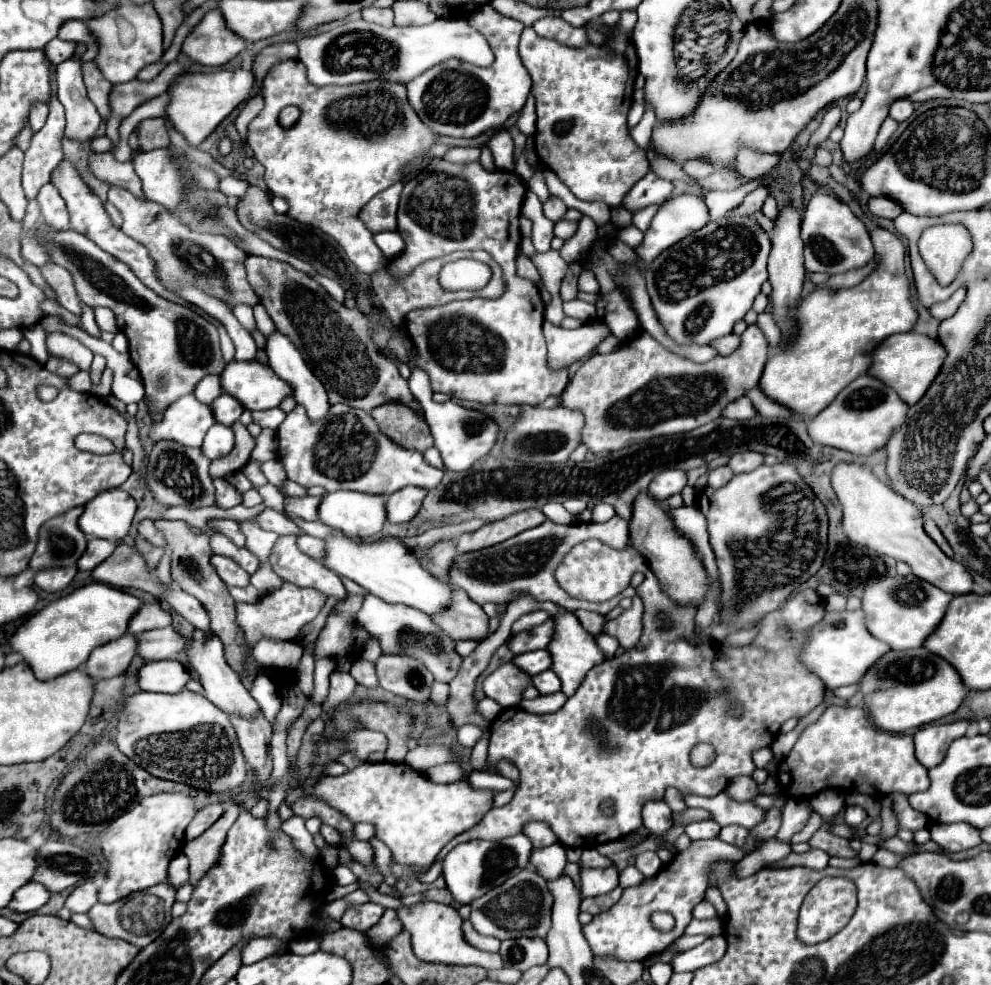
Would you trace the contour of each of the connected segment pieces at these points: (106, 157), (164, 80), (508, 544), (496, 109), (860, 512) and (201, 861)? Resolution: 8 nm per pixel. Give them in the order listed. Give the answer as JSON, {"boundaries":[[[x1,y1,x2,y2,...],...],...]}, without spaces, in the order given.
{"boundaries":[[[107,151,107,153,93,153,87,161,87,167,89,173,99,181,105,181,107,185,115,185,115,187,125,187,127,191,133,191,133,195,137,195,139,199,145,199,141,191,141,181,133,171,131,161,121,163,113,157,111,151]],[[183,55,177,57,177,61,169,63,167,69,153,81,149,83,143,83,139,79,133,79,129,83,123,83,123,85,113,85,111,89,111,99,109,99,109,109,111,109,111,117,109,121,105,121,107,125,107,131,105,135,111,139,113,143,113,149,119,147,119,141,121,141,121,135,119,135,119,125,125,117,129,117,141,103,145,101,151,101,153,97,159,97,167,91,171,79,179,73,183,73,183,67,191,65,193,61,191,59,185,59]],[[619,515,611,517,605,523,573,523,573,525,557,525,553,521,545,521,539,527,527,529,521,535,515,535,511,539,507,539,505,543,493,545,485,551,475,551,469,555,459,555,455,559,453,565,453,583,457,583,461,589,467,591,467,595,483,605,483,603,509,603,511,599,515,599,517,595,533,595,539,601,553,601,569,611,575,609,587,609,587,611,595,611,595,613,609,613,613,607,619,605,619,601,623,597,633,597,635,589,627,587,625,591,621,591,619,595,615,595,611,601,603,601,603,603,591,603,591,601,583,601,583,599,575,599,569,593,565,593,559,583,555,581,553,573,555,567,565,559,565,555,581,541,585,539,599,539,611,547,625,547,625,541,629,539,629,523,625,519,621,519]],[[483,5,467,23,487,39,495,53,493,65,475,67,461,59,447,59,407,83,411,107,417,111,421,121,439,135,479,137,495,127,501,127,511,113,523,109,531,89,531,77,517,51,519,35,523,31,521,23,503,17,491,5]],[[839,463,833,471,831,483,843,505,843,531,851,541,897,561,905,561,913,569,913,575,951,595,973,593,973,577,969,569,939,551,933,539,923,531,923,515,919,509,879,481,869,467,859,463]],[[231,803,227,807,227,811,203,835,199,835,193,841,187,841,183,853,191,861,191,867,189,867,191,885,195,885,203,877,203,873,211,869,213,863,217,863,217,855,219,855,221,843,225,841,225,835,229,831,229,827,235,823,235,819,239,817,241,811,243,811,241,805]]]}

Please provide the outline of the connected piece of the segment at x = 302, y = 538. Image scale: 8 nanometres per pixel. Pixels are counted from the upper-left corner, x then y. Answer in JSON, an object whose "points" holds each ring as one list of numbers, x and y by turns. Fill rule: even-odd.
{"points":[[297,535,297,547,307,553,309,557,321,561,323,559,323,541,321,539,315,539,311,535]]}

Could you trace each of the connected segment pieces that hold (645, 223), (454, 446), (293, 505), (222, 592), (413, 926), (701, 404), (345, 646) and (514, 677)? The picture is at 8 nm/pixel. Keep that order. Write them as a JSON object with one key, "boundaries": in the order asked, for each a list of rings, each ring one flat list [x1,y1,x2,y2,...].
{"boundaries":[[[651,205,651,207,645,207,645,209,639,209,637,213,633,213,633,225,639,227,641,231,647,231,649,225,651,225,651,219,653,219,653,215,655,215,657,209,659,209,657,205]],[[399,331,393,335,393,339,389,341,389,347,393,347,393,355,401,361,401,363,407,363,411,367,411,379,409,379,409,389,413,393,413,397,421,403,423,411,425,411,425,421,431,429,431,435,435,439,435,447,439,449,441,457,443,457,443,463,445,463,445,469,451,469,451,471,465,471,469,469,475,461,479,461,481,457,485,457,491,447,497,443,497,435,499,435,499,423,491,417,485,417,485,413,481,411,475,411,475,409,467,409,467,407,461,407,457,403,453,403,451,399,445,401,445,403,435,403,431,399,431,387,429,387,429,377,425,373,421,373,421,369,413,367,409,363,409,351,401,345,401,337,399,337]],[[303,497,303,499,285,499,285,513,297,515,305,521,317,519,317,507,321,503,321,497]],[[155,521,155,527,163,533,165,541,167,541,167,549,171,551,171,575,175,585,193,595,203,609,209,613,211,619,211,631,213,635,217,635,223,643,223,651,225,651,225,661,229,663,229,667,235,673,241,673,245,665,245,655,247,655,247,641,245,635,241,631,241,627,237,627,235,621,235,603,227,591,227,585,221,581,221,577,217,575,215,567,211,565,211,557,213,557,213,549,209,545,209,533,195,533,185,521]],[[423,901,423,903,415,903,411,907,401,907,397,913,401,915,403,927,411,933,413,953,421,961,445,963,445,965,479,965,479,967,485,967,485,969,503,967,501,955,481,951,481,949,477,949,477,947,473,947,465,941,463,929,461,929,463,919,461,919,461,915,455,907,433,903,433,901]],[[749,325,741,335,741,345,731,355,717,355,711,361,697,365,689,363,687,359,681,359,679,355,673,355,671,351,665,351,665,347,661,347,649,333,641,331,633,341,625,341,617,351,609,355,593,353,569,381,567,389,561,395,561,405,569,409,579,409,585,415,583,445,589,451,621,451,625,447,631,447,633,443,643,443,659,435,677,435,693,431,717,419,727,403,741,397,747,389,757,387,769,351,771,349,765,333,757,325]],[[349,595,339,601,321,629,315,641,315,659,345,659,357,657,371,639,375,639,361,623,357,623,357,613,363,605,361,595]],[[503,663,499,669,495,669,483,683,483,691,487,697,495,699,503,709,519,705,523,689,529,685,529,675,523,671,517,671,513,663]]]}

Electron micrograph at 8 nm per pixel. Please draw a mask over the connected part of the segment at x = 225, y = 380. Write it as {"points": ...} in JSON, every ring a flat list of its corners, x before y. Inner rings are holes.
{"points":[[259,361,229,363,221,373,221,387,249,411,279,407,289,397,289,385,281,383,275,371]]}

